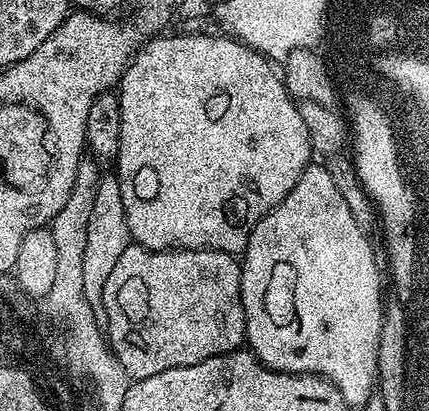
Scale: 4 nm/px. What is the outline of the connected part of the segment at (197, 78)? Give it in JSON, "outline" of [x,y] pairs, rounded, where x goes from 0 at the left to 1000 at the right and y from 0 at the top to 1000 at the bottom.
{"outline":[[[417,80],[375,83],[354,90],[308,136],[287,187],[275,204],[280,263],[284,265],[284,324],[280,367],[266,389],[268,423],[284,460],[284,499],[294,509],[294,547],[310,594],[352,611],[524,611],[557,623],[578,594],[592,547],[620,518],[629,518],[685,460],[709,414],[730,384],[727,343],[699,282],[692,243],[671,226],[655,175],[604,124],[576,114],[557,95],[543,95],[520,80],[473,80],[422,85]]]}

